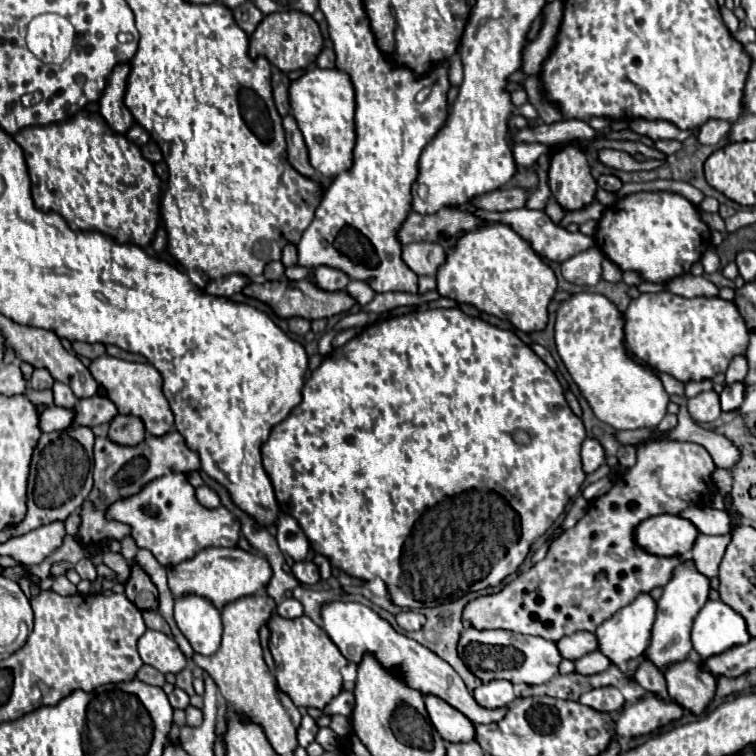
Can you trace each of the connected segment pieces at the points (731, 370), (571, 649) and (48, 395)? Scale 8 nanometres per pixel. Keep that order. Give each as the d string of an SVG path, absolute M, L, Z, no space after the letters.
M740 354L740 356L736 356L736 358L730 362L730 366L728 366L728 370L726 370L726 384L734 384L734 382L738 382L738 380L744 380L746 374L748 374L748 362L746 362L746 358Z
M580 630L580 632L574 632L570 636L564 636L560 642L558 642L558 650L564 658L568 660L578 660L594 650L598 650L598 638L594 638L592 632L586 632L586 630Z
M28 389L25 395L33 404L46 406L53 405L53 392L51 389L43 391Z

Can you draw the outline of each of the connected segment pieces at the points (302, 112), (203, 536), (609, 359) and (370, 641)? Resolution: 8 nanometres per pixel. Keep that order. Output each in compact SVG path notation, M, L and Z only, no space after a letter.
M316 66L290 84L288 96L292 116L296 118L308 146L310 164L326 178L334 178L336 174L348 170L352 166L352 148L356 140L354 86L350 82L350 76L336 68L322 70Z
M174 472L148 482L138 494L120 498L118 502L110 504L106 510L106 518L128 524L130 536L134 538L136 546L150 550L164 568L190 560L194 558L194 554L210 546L236 548L242 528L240 520L228 508L204 508L198 502L196 490L188 482L188 476Z
M580 292L560 302L556 312L556 348L572 380L588 400L596 418L616 430L658 426L670 396L650 368L636 364L624 344L624 314L602 294Z
M328 602L322 606L320 616L322 616L324 632L330 636L330 640L338 646L338 650L350 662L358 664L362 660L364 652L372 652L384 668L398 666L402 676L406 678L408 686L420 690L422 694L434 694L434 696L446 700L452 708L460 710L472 724L490 724L490 722L498 722L506 716L506 708L486 710L486 708L478 706L478 702L474 702L474 698L468 692L462 678L456 674L456 670L448 662L438 658L432 650L418 644L416 640L396 632L378 612L370 610L368 606L364 606L360 602Z

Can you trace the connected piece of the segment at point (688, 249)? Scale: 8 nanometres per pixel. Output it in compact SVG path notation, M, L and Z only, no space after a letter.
M636 192L620 198L612 208L606 208L596 232L596 244L608 252L608 258L622 272L638 272L644 282L666 284L678 276L690 272L692 264L702 258L706 248L710 246L710 228L702 222L694 204L690 204L684 196L674 192Z

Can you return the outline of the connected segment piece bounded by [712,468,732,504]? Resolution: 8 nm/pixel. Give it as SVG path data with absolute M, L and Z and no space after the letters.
M714 468L714 474L712 474L712 480L714 480L714 486L718 488L718 492L726 498L726 502L730 504L730 498L728 498L728 492L732 488L732 476L722 470L722 468Z

